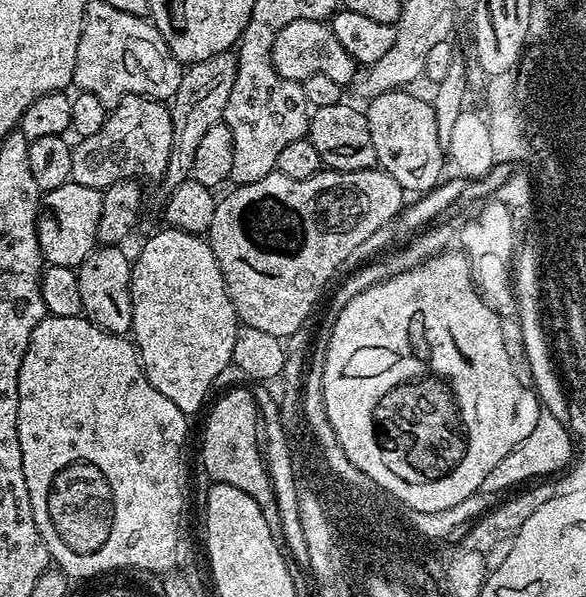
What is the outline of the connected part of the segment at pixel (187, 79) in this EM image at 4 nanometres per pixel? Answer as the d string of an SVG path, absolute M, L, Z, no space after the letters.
M225 51L211 59L192 64L181 76L179 89L176 91L170 106L174 127L173 141L162 182L168 190L178 187L184 180L192 176L196 150L200 139L211 126L219 123L225 114L227 100L235 83L237 57L234 52Z

